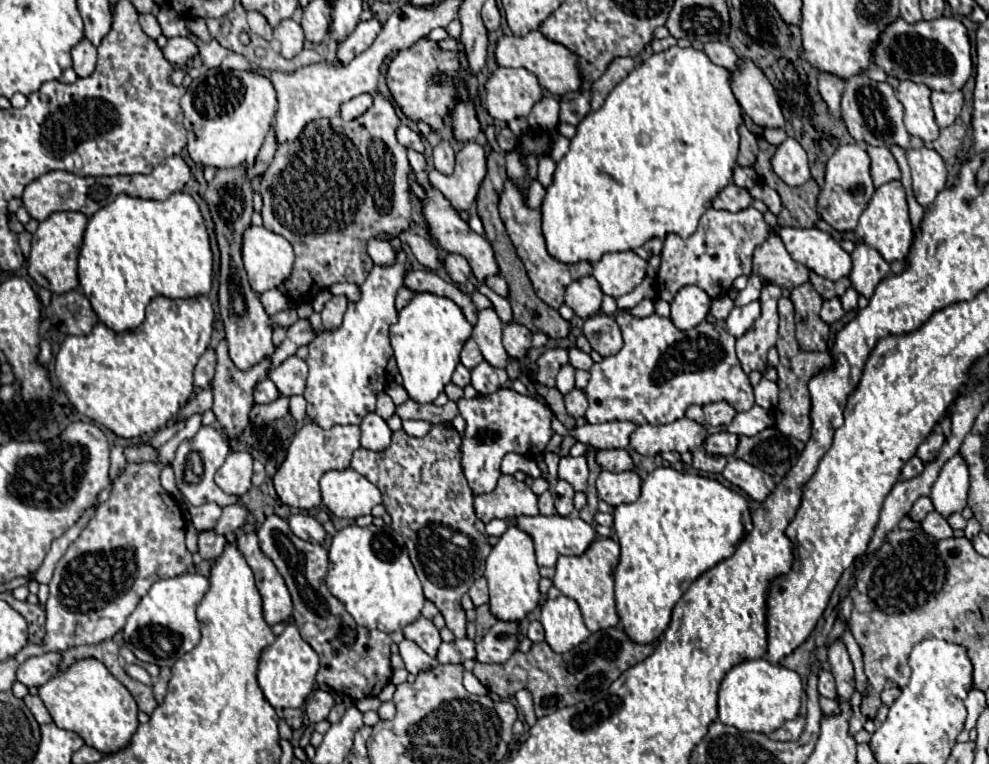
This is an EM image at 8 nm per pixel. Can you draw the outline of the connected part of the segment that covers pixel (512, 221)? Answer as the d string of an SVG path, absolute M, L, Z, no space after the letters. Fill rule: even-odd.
M512 180L504 182L504 192L500 194L500 202L502 202L502 210L500 216L506 224L506 232L512 240L512 244L516 246L518 258L522 260L522 264L526 266L526 272L532 280L532 286L536 290L536 294L552 308L560 308L564 302L564 292L566 286L582 276L590 276L592 274L592 264L590 262L576 262L576 264L564 264L558 262L554 256L550 256L548 248L546 248L546 240L542 234L542 214L540 210L532 210L526 204L526 190L522 186L518 186Z

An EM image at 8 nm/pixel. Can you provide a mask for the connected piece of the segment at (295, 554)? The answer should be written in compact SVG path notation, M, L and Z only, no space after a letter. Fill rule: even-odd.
M264 522L258 528L258 538L260 548L274 562L292 596L292 618L300 630L300 636L320 656L320 670L316 674L316 682L326 684L334 692L346 694L352 700L378 696L394 674L390 662L392 640L386 632L356 626L344 606L340 606L340 602L332 598L324 582L324 574L328 568L328 552L320 544L314 546L296 538L286 522Z

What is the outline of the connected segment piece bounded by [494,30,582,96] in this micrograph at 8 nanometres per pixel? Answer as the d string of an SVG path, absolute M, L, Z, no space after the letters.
M538 30L526 34L524 38L500 36L498 42L496 42L496 48L494 48L494 58L496 58L498 66L530 70L538 78L538 84L544 90L552 92L554 96L562 96L566 92L578 90L580 84L582 84L580 74L576 70L576 56L568 48L564 48L556 42L548 42L548 38L544 38Z

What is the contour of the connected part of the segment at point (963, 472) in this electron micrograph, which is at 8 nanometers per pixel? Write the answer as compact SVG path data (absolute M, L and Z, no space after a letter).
M960 454L952 456L938 474L938 480L932 484L930 500L934 510L948 518L954 512L962 512L966 508L968 496L968 466L960 458Z

